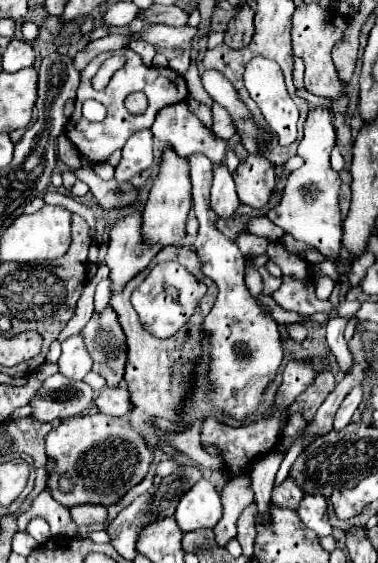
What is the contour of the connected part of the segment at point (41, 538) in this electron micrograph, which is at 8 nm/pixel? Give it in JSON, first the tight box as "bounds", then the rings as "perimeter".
{"bounds":[27,517,51,545],"perimeter":[[[35,517],[35,519],[29,521],[29,525],[27,525],[27,533],[29,533],[33,539],[37,539],[41,545],[47,543],[47,541],[51,539],[49,525],[47,525],[47,521],[41,519],[41,517]]]}

